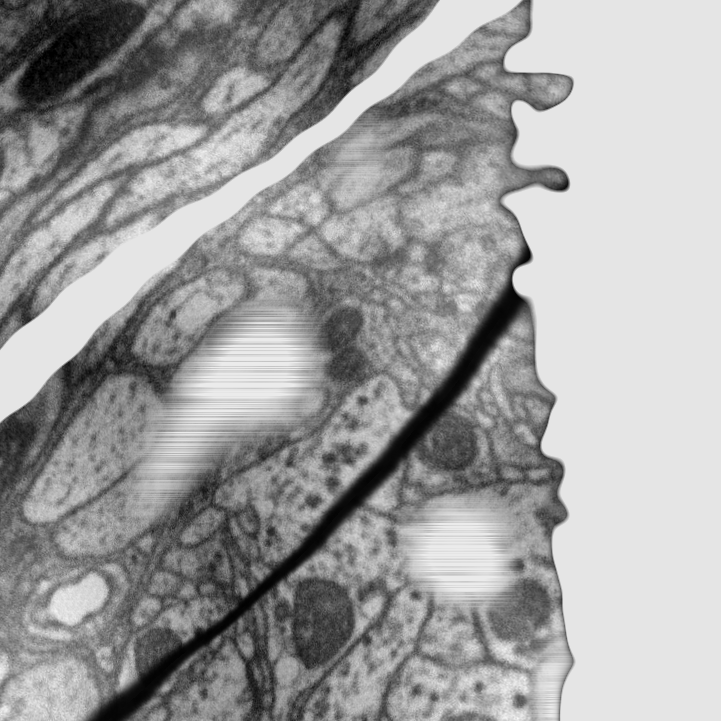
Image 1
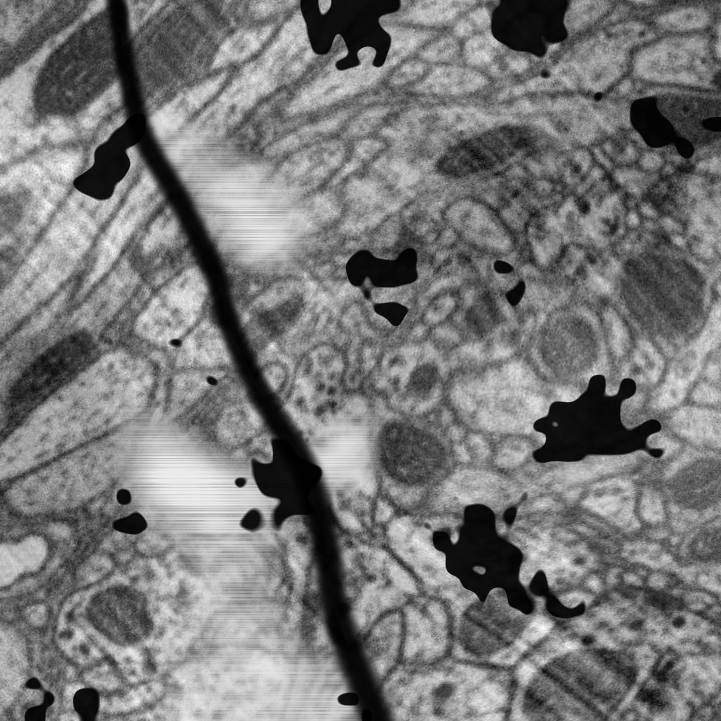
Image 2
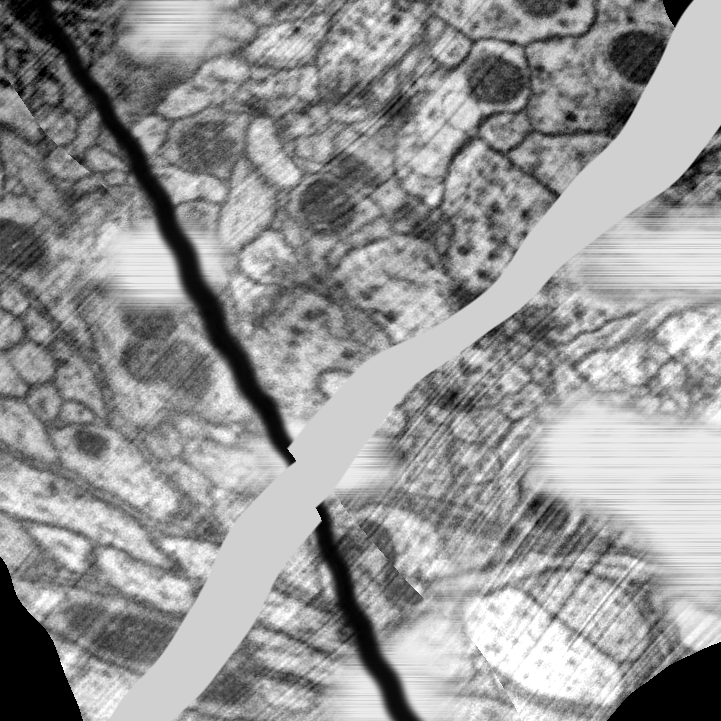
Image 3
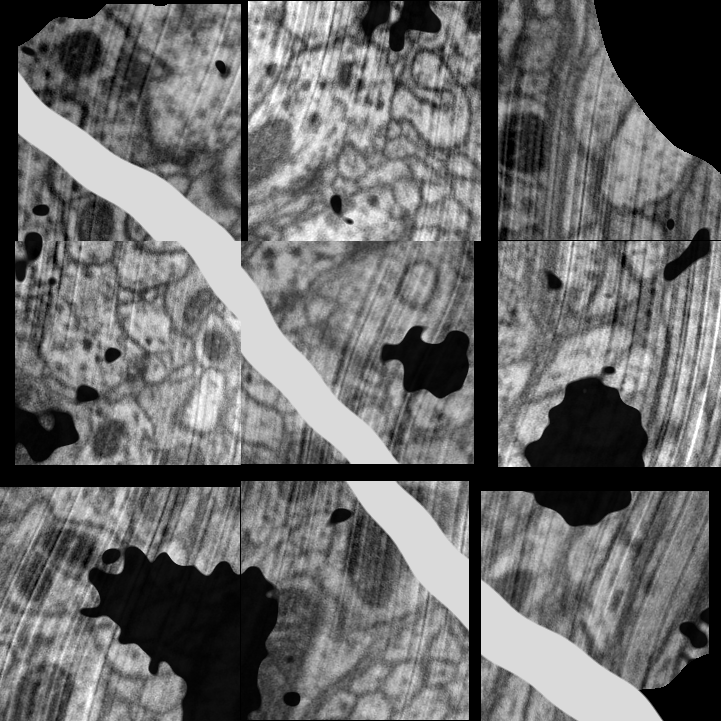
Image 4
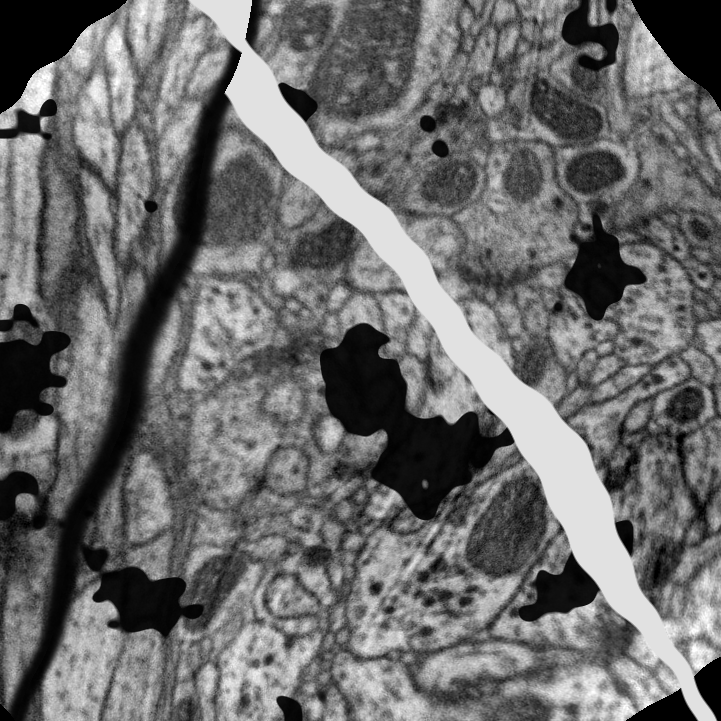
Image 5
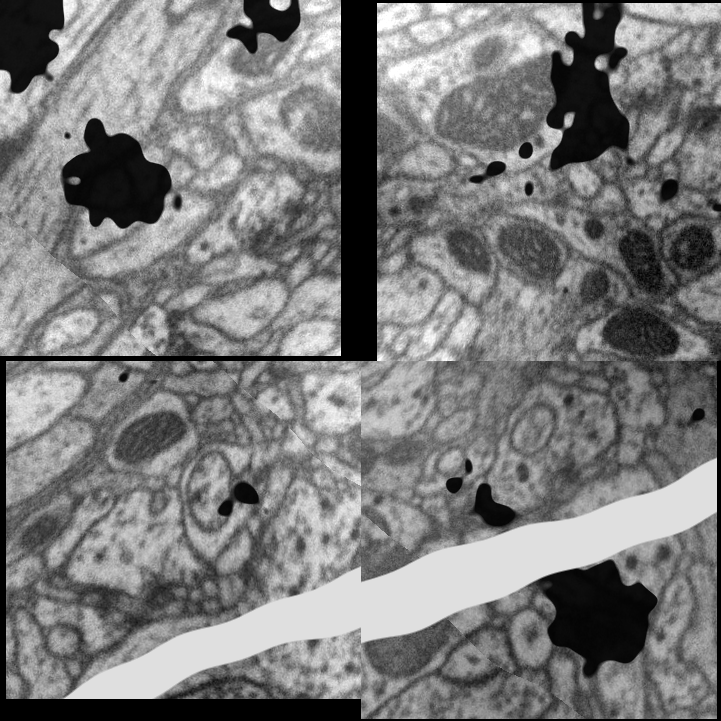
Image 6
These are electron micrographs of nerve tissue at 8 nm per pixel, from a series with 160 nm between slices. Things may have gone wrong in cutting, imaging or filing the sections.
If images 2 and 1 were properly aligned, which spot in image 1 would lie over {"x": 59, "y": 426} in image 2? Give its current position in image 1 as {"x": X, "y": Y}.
{"x": 73, "y": 472}

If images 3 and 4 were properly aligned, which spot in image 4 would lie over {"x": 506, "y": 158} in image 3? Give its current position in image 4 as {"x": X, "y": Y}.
{"x": 200, "y": 180}

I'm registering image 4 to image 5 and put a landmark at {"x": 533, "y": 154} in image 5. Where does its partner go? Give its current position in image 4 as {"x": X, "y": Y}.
{"x": 143, "y": 521}

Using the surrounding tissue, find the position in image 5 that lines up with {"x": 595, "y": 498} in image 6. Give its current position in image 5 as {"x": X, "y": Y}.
{"x": 700, "y": 306}

